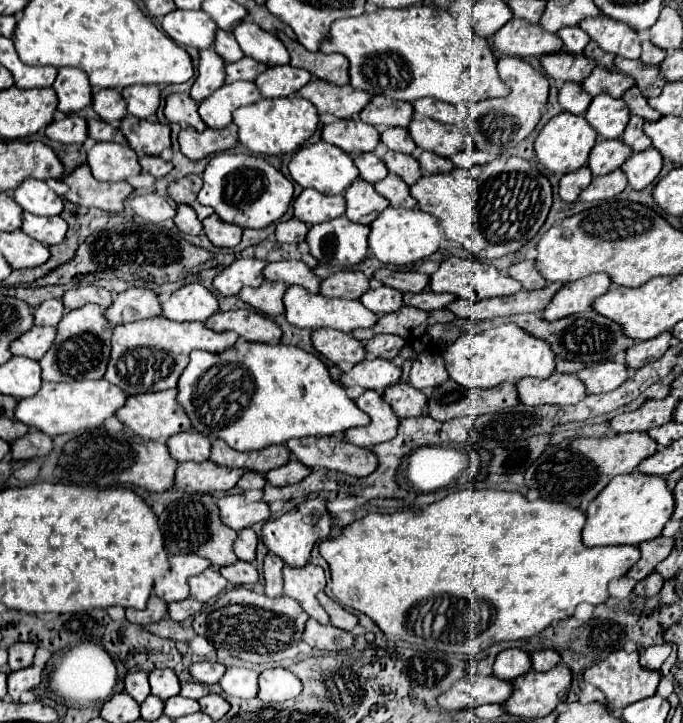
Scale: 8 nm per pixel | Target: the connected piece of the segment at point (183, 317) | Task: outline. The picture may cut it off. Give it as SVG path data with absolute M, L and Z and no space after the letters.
M189 283L163 301L163 317L173 321L207 321L217 311L217 297L201 283Z

